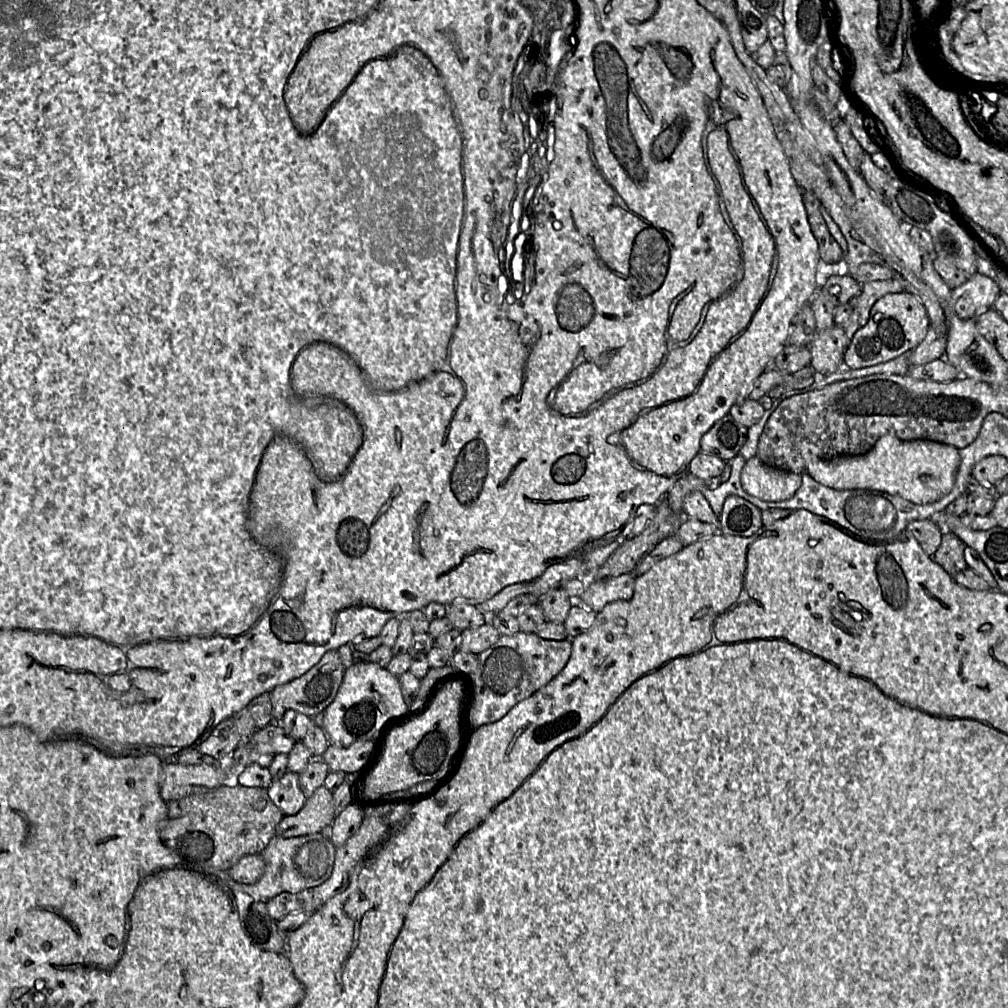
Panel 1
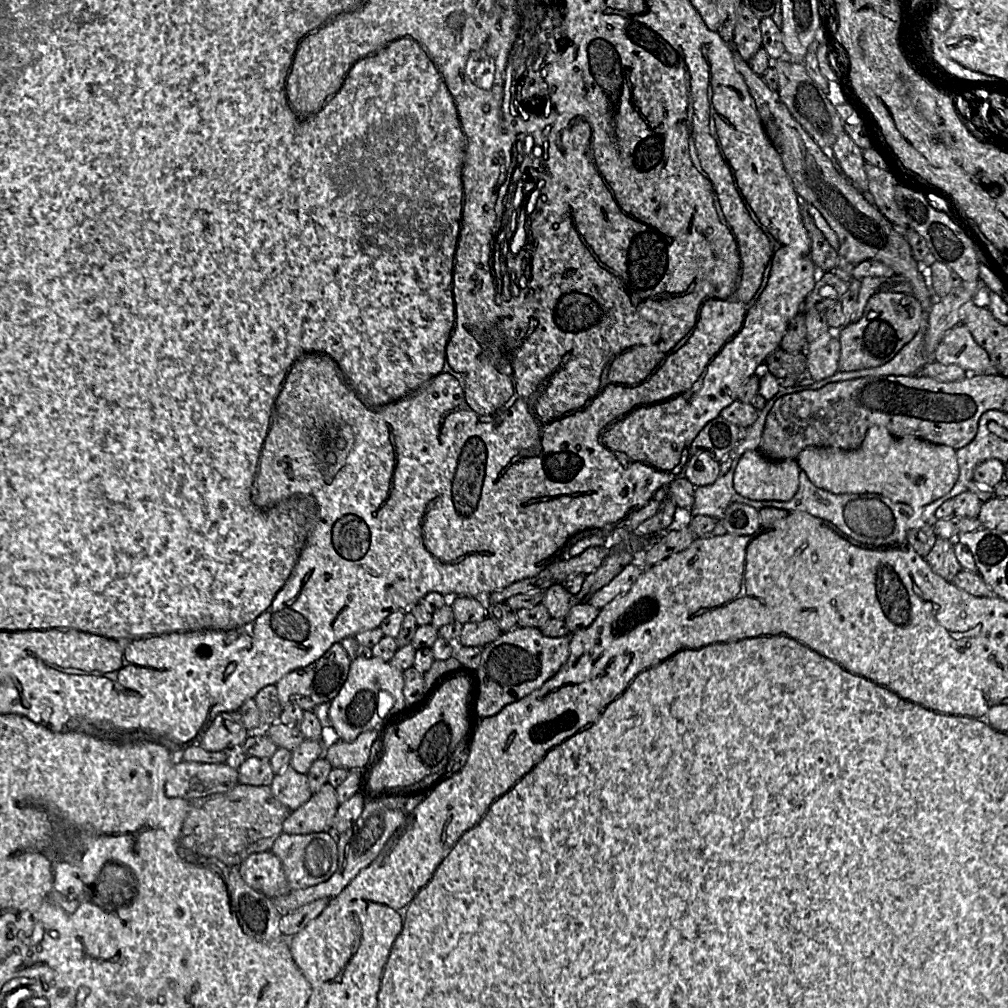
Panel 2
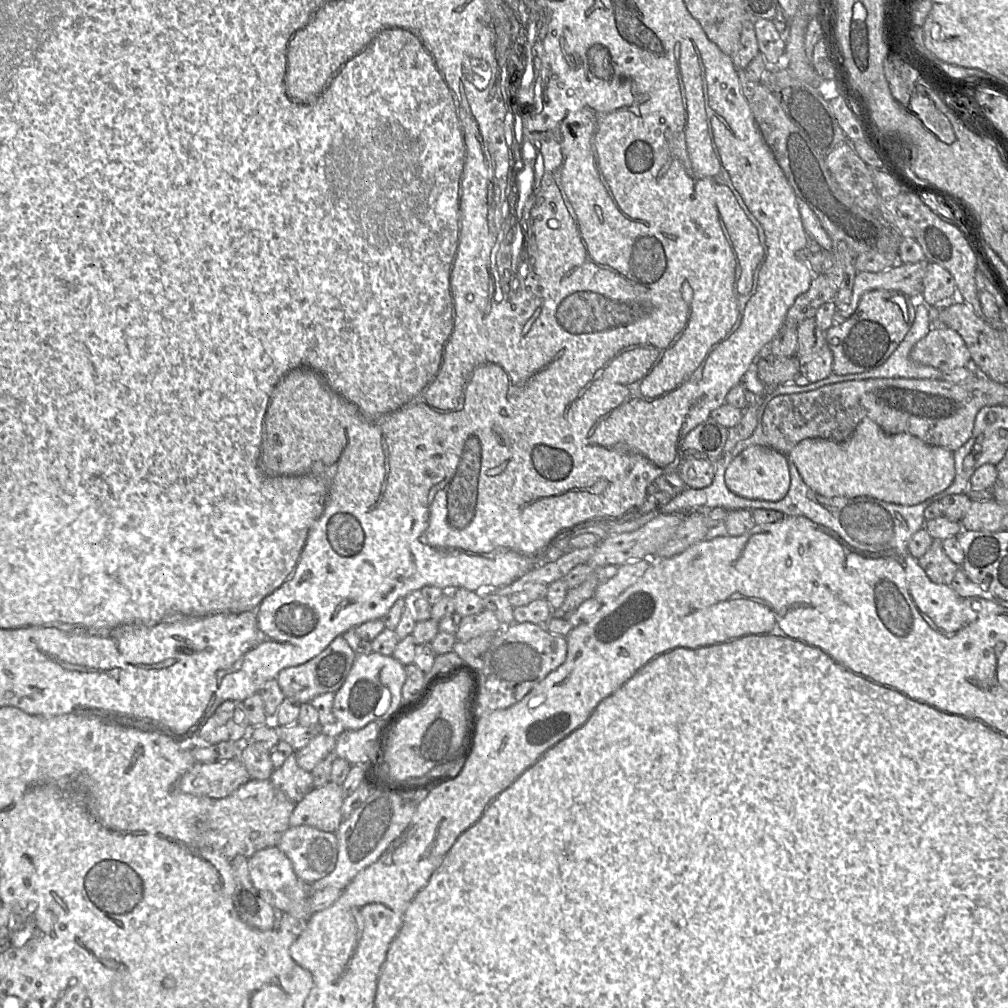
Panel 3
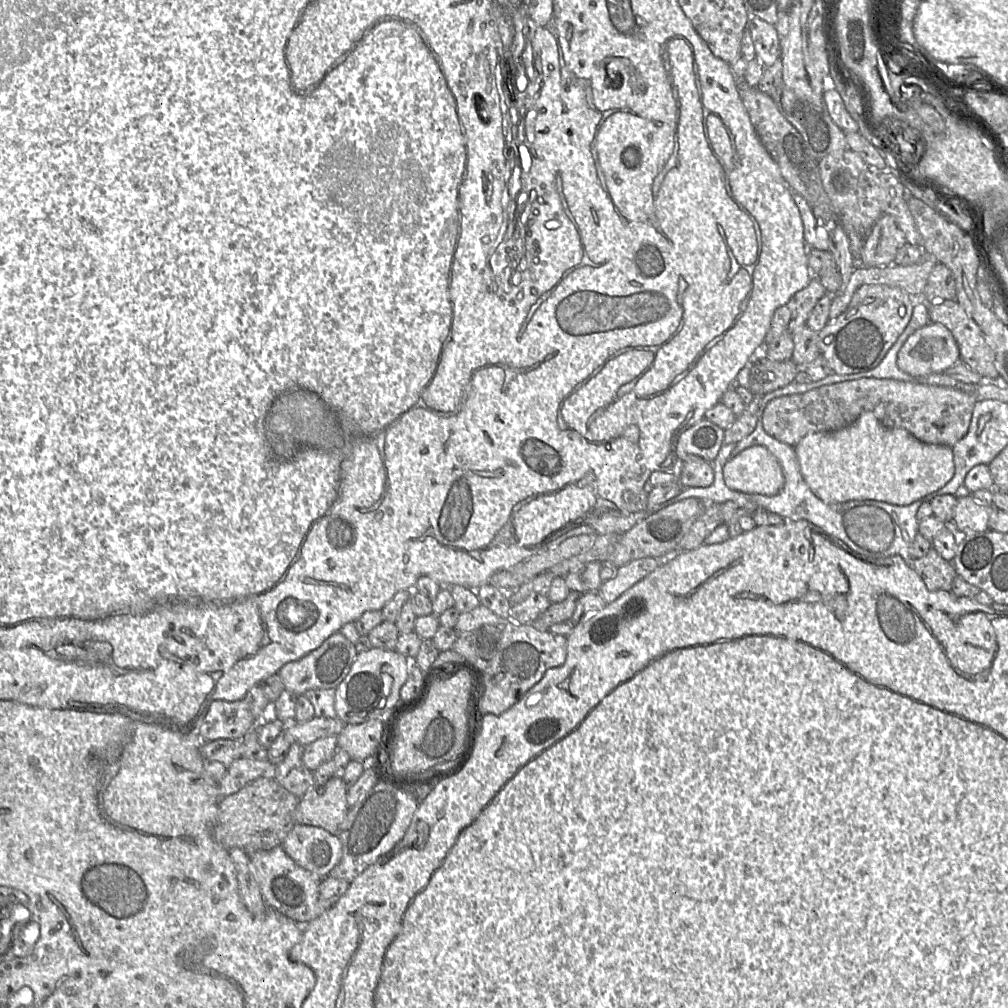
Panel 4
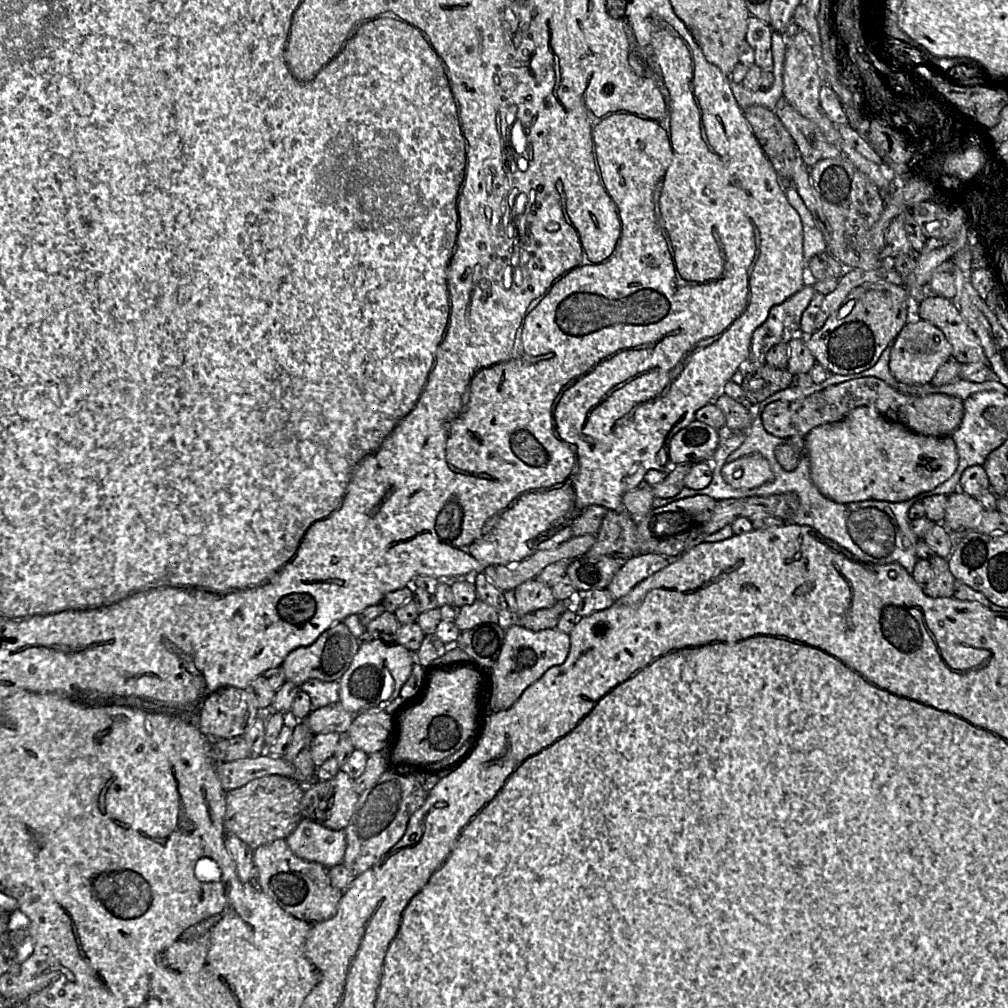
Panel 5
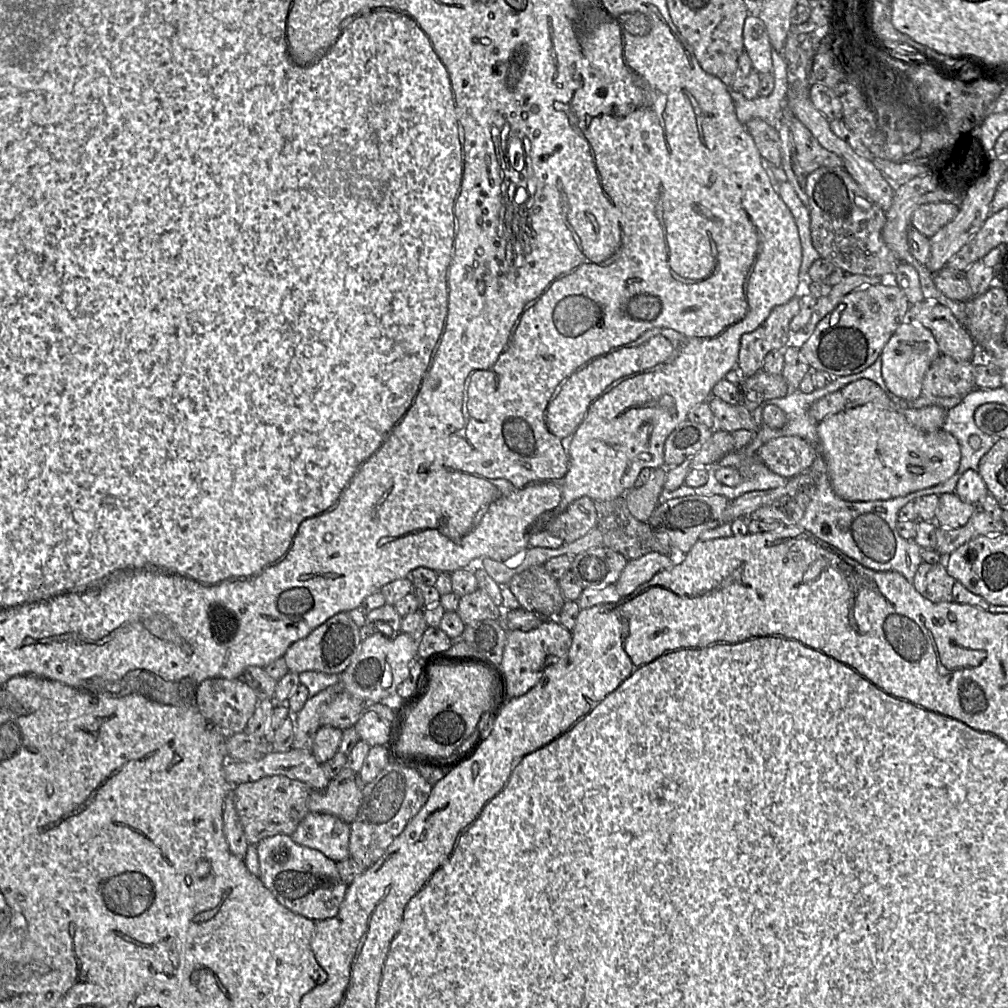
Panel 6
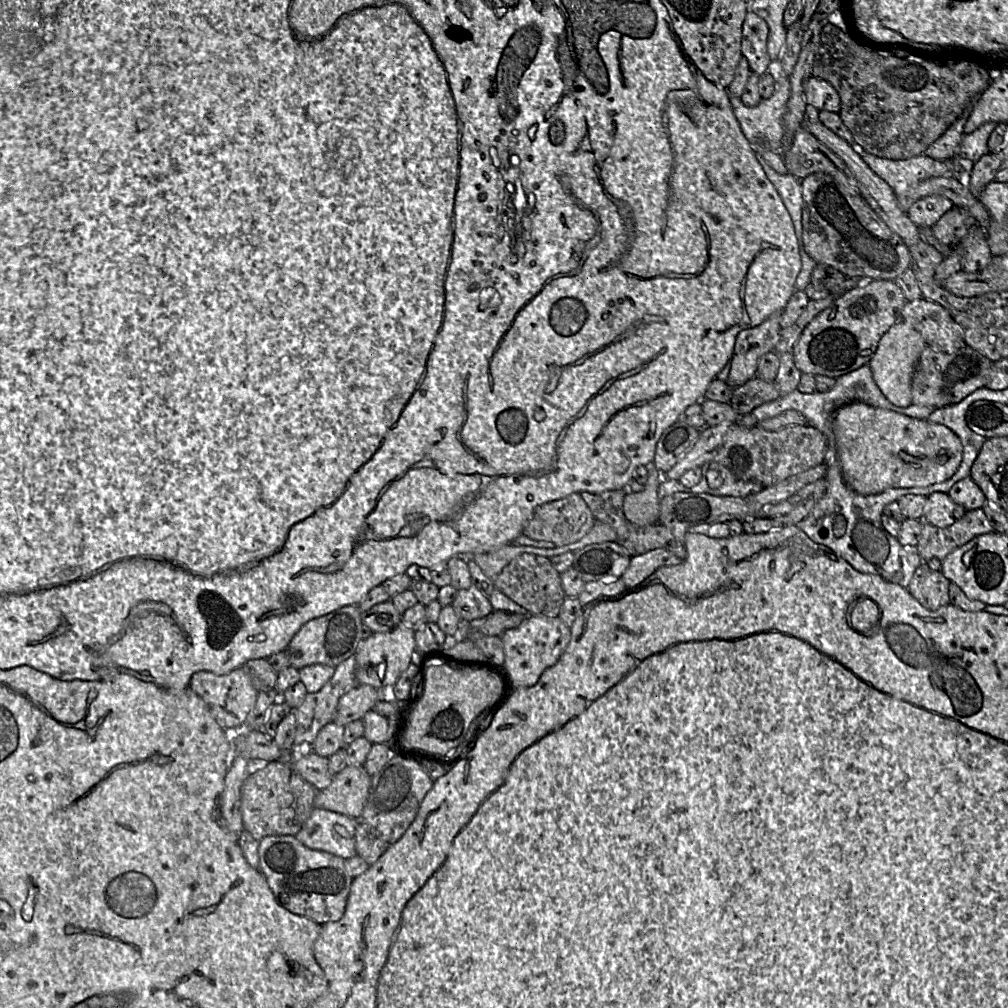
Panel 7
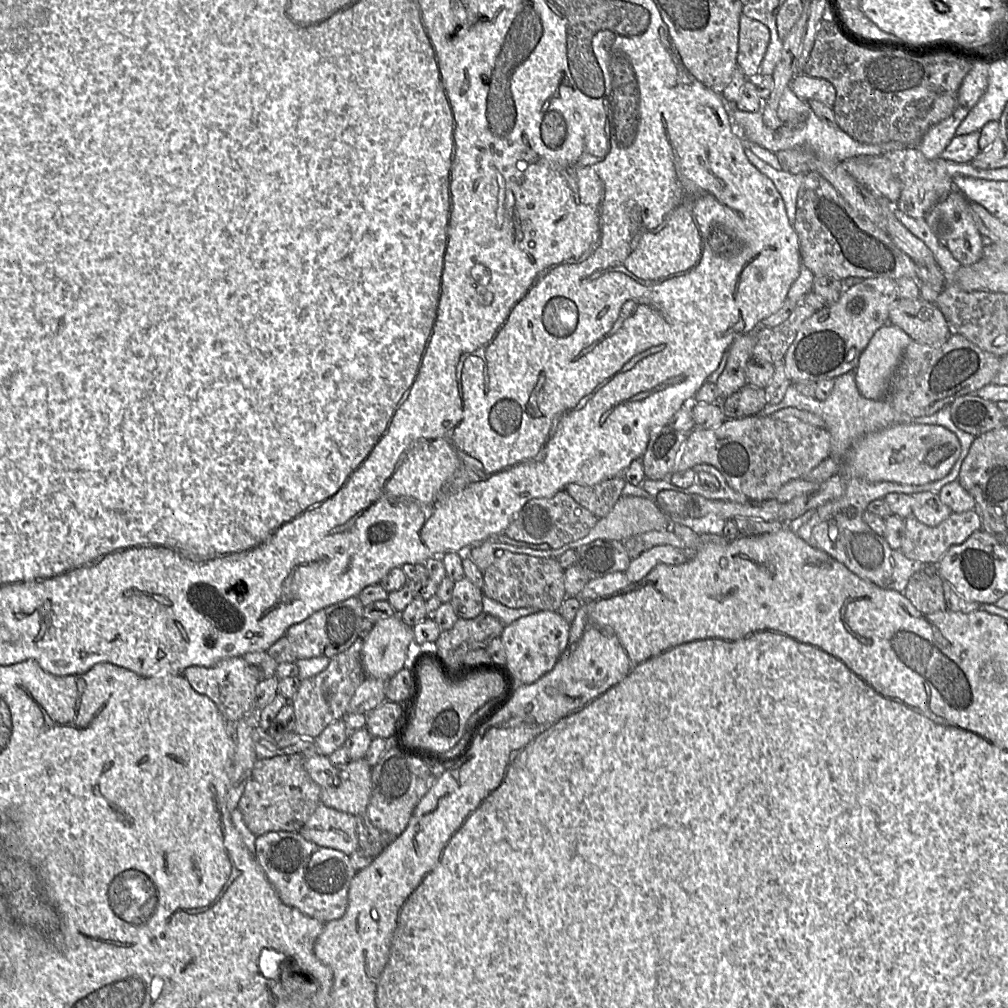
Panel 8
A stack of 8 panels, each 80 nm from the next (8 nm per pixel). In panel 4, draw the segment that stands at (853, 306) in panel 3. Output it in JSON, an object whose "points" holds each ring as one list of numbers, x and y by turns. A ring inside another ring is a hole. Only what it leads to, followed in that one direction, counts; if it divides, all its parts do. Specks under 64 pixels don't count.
{"points":[[923,250,920,259,909,266,892,264,885,267,863,267,857,264,844,291,841,294,831,294,829,318,832,320,844,312,854,292,862,285,887,285,901,288,910,297,922,297,929,274,937,263,933,254]]}

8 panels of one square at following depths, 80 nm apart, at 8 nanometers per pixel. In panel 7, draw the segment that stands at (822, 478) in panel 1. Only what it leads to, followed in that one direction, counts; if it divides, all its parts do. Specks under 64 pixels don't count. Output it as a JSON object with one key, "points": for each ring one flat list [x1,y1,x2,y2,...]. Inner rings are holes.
{"points":[[860,402,845,405,834,414,833,432,844,481,861,495,944,482,962,460,962,443,948,427]]}

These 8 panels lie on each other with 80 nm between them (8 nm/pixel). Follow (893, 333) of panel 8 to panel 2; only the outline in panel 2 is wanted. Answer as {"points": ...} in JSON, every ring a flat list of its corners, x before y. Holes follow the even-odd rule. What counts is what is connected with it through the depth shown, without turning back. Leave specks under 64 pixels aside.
{"points":[[963,324,944,335,932,359,944,365,958,365,970,374,997,374,988,353]]}

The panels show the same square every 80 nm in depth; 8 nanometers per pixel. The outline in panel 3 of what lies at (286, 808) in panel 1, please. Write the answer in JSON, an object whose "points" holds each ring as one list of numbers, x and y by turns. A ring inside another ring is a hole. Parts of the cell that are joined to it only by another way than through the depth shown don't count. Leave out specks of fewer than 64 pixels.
{"points":[[295,751,279,768,273,770,269,780,294,803,302,800,314,788,311,772,298,766]]}

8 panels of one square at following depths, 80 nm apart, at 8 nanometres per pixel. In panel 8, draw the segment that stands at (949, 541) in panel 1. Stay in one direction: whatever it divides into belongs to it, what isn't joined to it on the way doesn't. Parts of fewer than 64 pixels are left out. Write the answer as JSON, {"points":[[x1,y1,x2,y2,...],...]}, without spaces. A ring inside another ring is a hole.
{"points":[[924,569,914,573,903,594,923,614,946,610,943,579,939,574,928,576]]}

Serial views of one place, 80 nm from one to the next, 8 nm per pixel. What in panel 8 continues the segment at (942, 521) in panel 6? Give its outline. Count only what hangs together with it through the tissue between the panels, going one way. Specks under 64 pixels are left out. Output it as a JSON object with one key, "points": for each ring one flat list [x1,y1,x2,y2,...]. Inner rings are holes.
{"points":[[919,492,912,494,912,515,918,521,931,527,947,519,952,511,939,498,937,493]]}

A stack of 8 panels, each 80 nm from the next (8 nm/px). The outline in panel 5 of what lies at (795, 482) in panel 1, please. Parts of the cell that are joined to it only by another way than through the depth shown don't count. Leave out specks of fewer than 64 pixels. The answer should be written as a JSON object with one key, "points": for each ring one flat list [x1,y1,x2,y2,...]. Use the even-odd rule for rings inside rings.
{"points":[[759,453,749,454,721,469,723,480,735,489,757,488,774,479,769,462]]}

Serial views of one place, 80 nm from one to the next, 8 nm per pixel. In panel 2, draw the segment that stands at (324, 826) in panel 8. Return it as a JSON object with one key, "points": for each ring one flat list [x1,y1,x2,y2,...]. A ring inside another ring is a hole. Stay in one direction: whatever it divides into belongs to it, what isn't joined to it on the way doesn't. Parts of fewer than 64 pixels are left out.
{"points":[[331,831,309,834,287,834,282,832,270,850,281,861,291,890,307,888,328,880,337,868,336,835]]}

